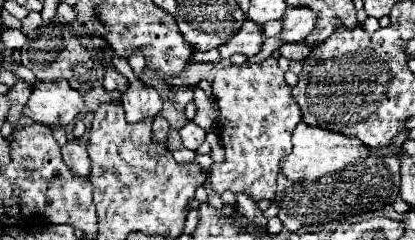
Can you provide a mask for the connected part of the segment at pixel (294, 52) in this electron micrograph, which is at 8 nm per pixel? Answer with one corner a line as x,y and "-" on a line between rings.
295,43
295,45
283,45
279,47
279,53
287,59
297,59
297,61
303,61
307,55
309,55
309,47
305,43

